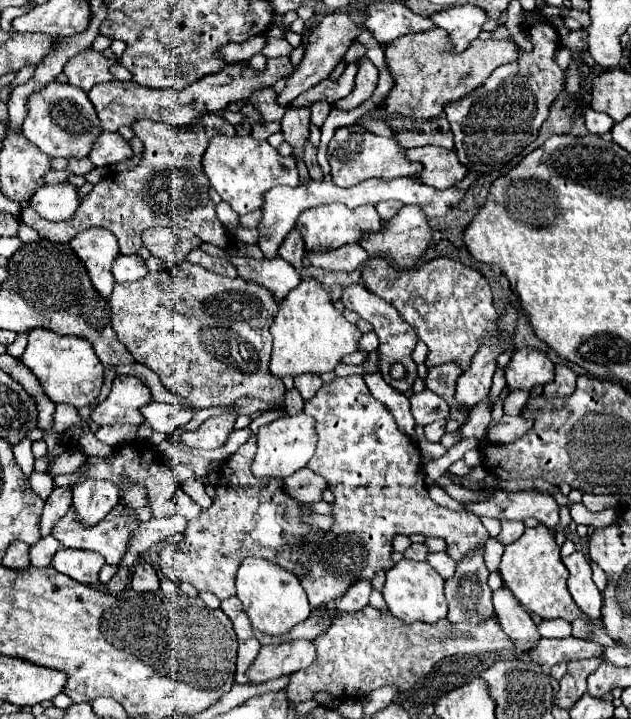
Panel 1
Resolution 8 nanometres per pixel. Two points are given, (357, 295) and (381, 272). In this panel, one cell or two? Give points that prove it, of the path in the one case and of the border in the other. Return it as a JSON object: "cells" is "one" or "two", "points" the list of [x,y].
{"cells":"two","points":[[361,282],[369,292],[382,298],[397,309],[401,318],[413,327],[418,341]]}

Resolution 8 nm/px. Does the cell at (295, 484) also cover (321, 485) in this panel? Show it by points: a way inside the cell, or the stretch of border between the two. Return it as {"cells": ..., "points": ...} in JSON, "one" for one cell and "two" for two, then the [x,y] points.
{"cells":"one","points":[[310,477]]}

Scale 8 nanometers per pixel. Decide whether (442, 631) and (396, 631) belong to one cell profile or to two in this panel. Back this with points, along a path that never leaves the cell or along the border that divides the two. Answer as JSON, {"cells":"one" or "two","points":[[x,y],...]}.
{"cells":"one","points":[[419,627]]}

